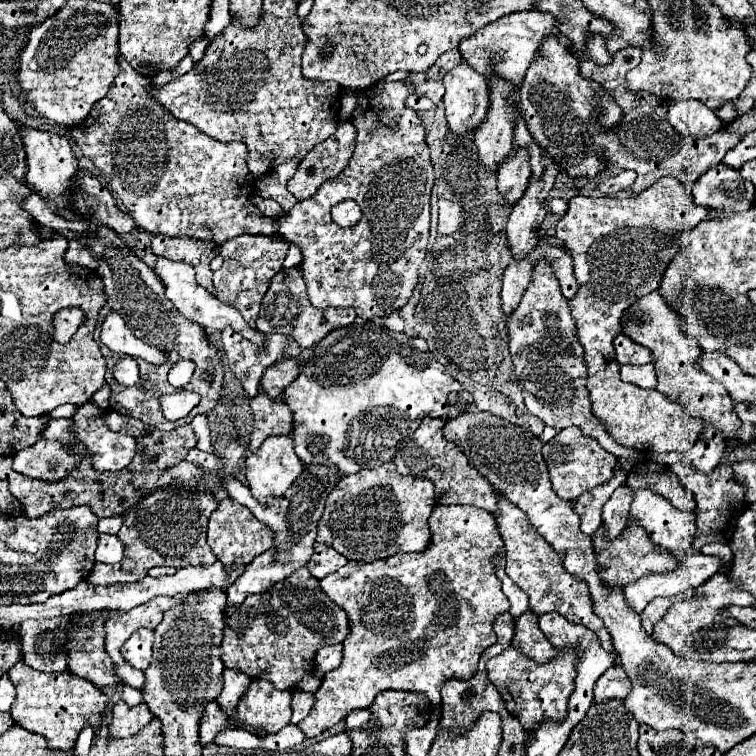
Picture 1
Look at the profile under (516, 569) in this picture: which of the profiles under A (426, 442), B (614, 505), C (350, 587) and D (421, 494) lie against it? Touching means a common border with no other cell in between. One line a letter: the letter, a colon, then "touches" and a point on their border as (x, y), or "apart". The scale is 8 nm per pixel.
A: touches (497, 505)
B: apart
C: touches (499, 533)
D: apart

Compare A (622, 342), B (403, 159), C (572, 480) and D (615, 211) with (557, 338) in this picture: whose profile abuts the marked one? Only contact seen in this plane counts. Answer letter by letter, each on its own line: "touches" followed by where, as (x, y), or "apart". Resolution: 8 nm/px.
A: apart
B: apart
C: touches (592, 437)
D: touches (588, 390)

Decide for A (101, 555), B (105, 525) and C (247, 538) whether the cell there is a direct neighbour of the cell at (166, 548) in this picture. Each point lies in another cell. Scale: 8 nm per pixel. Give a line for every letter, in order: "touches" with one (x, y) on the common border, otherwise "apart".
A: touches (123, 553)
B: touches (121, 525)
C: touches (207, 531)

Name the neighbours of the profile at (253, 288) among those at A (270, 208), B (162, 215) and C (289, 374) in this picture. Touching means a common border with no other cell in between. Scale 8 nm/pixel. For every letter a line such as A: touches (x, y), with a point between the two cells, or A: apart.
A: apart
B: touches (247, 234)
C: apart

